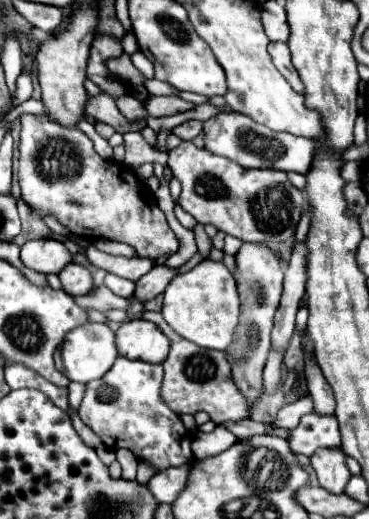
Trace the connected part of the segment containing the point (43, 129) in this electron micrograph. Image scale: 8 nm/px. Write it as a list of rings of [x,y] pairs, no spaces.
[[[23,114],[21,126],[23,126],[21,128],[21,146],[19,146],[19,150],[21,150],[21,158],[19,158],[21,200],[25,200],[37,216],[53,214],[71,234],[77,234],[87,240],[105,238],[105,240],[129,244],[135,248],[139,258],[157,260],[161,256],[169,256],[169,254],[177,252],[179,240],[177,240],[175,232],[169,228],[165,214],[155,204],[153,194],[133,174],[133,168],[129,168],[123,162],[103,160],[95,152],[93,142],[81,130],[65,128],[47,116]]]

